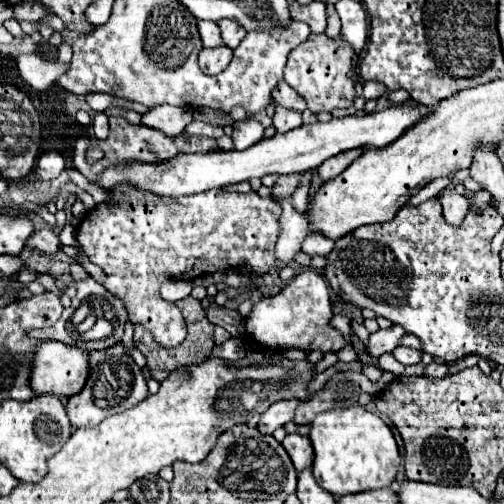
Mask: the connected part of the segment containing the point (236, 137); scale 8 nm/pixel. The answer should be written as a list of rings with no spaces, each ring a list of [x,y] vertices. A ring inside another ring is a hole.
[[[246,118],[242,122],[234,122],[232,128],[234,128],[232,140],[234,140],[234,148],[236,150],[246,150],[248,146],[256,144],[264,136],[264,126],[254,118]]]

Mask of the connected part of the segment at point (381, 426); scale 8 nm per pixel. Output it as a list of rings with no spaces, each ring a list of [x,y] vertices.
[[[362,406],[328,410],[314,418],[310,440],[314,446],[314,478],[334,496],[358,494],[364,490],[380,490],[396,480],[400,468],[400,452],[392,430],[384,420]]]

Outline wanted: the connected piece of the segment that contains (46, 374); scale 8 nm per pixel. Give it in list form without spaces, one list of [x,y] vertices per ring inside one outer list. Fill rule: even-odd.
[[[44,342],[36,348],[34,352],[34,370],[32,370],[32,390],[36,394],[56,394],[56,396],[74,396],[80,394],[86,378],[88,378],[88,352],[76,348],[76,346],[66,346],[60,342]]]

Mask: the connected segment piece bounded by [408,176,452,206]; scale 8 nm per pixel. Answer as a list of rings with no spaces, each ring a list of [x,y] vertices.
[[[448,176],[448,178],[440,178],[440,180],[432,180],[430,184],[426,184],[422,190],[420,190],[420,194],[416,194],[416,196],[412,196],[410,200],[408,200],[408,204],[422,204],[422,202],[426,202],[428,198],[434,198],[434,196],[438,196],[438,192],[440,190],[444,190],[446,186],[450,186],[452,184],[452,176]]]

